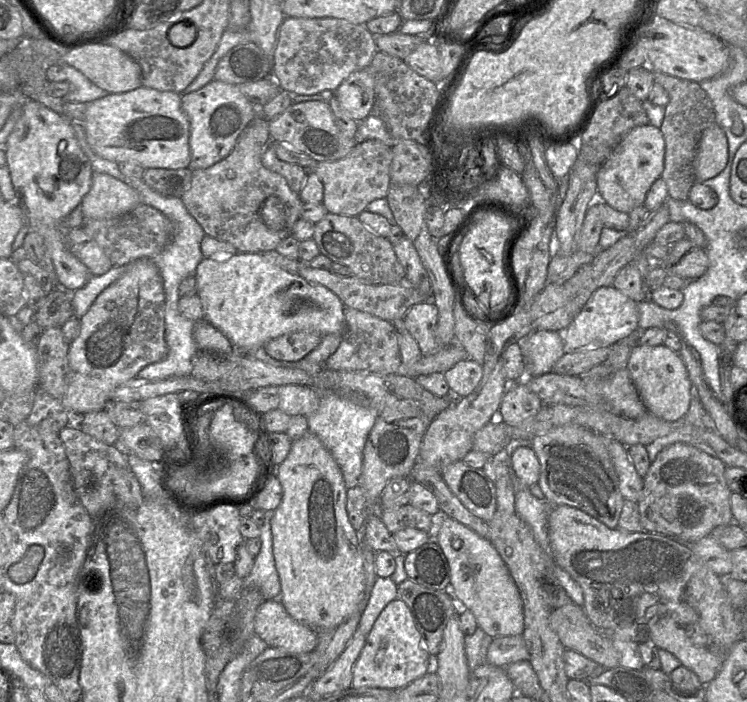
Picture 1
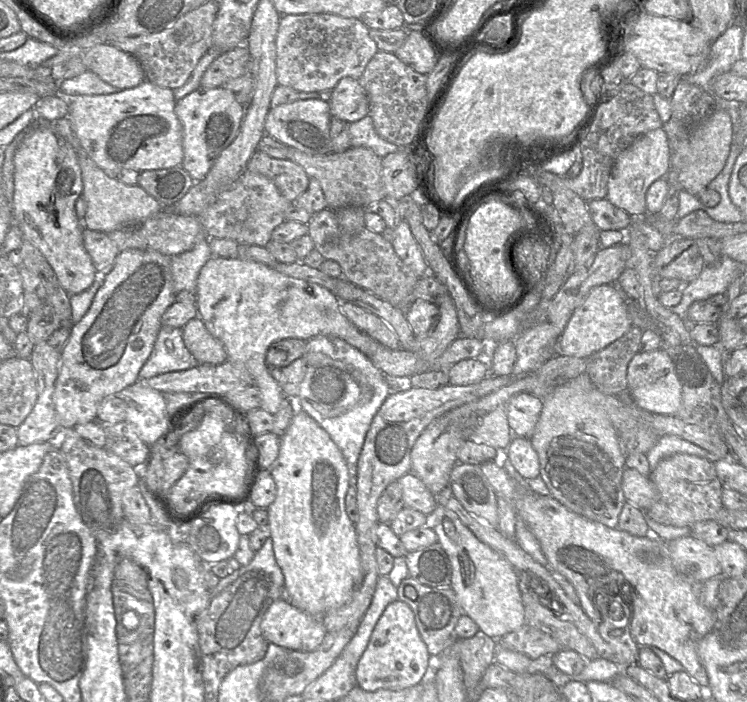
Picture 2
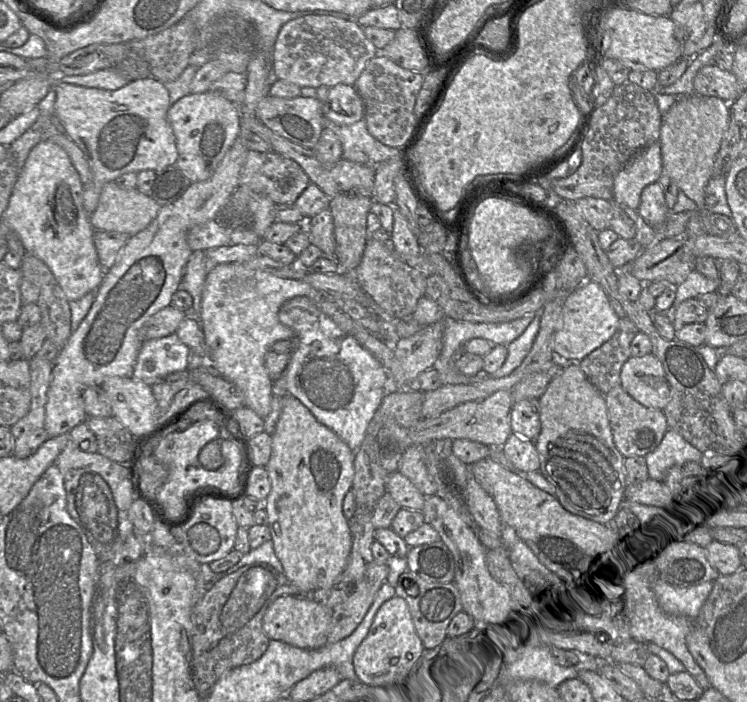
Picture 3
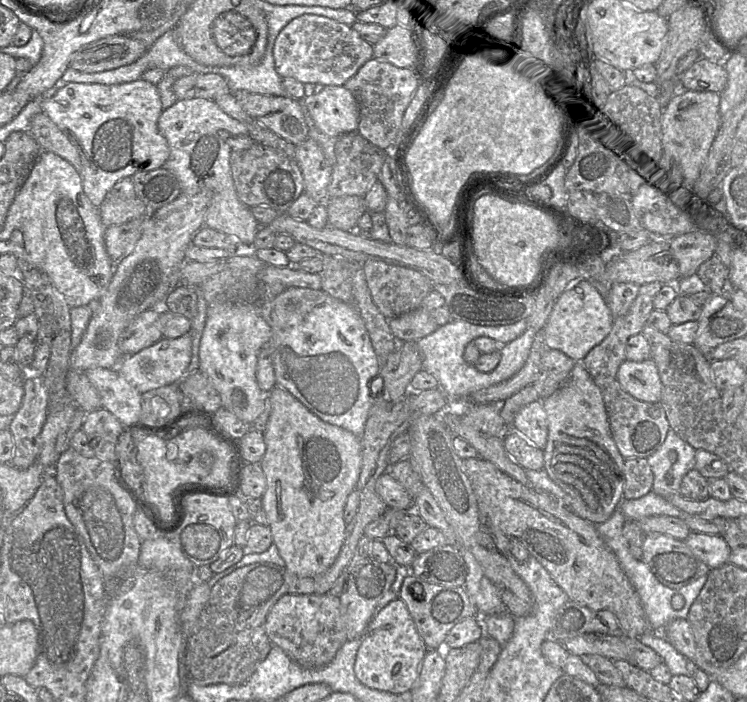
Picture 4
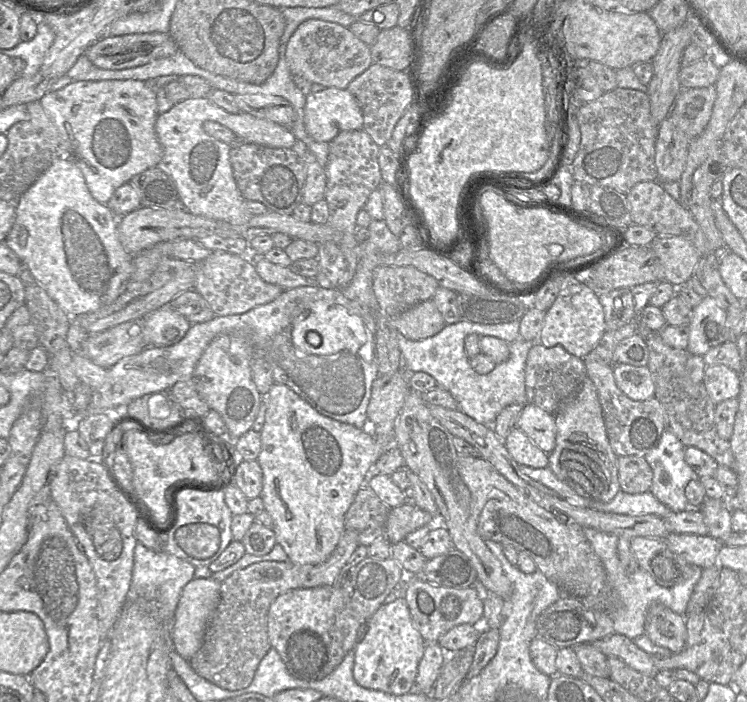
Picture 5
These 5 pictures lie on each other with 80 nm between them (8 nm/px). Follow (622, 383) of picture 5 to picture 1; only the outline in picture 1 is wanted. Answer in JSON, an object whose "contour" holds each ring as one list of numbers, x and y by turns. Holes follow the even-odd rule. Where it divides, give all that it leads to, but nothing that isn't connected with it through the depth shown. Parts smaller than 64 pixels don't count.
{"contour":[[637,345,629,357,627,369,646,410,663,420,682,419,690,407,692,384,680,354,665,345]]}

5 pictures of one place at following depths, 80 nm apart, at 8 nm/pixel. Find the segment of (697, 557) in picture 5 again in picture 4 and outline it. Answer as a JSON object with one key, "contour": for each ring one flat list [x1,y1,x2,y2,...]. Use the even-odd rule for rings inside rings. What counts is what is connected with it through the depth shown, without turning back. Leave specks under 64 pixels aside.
{"contour":[[691,532,683,541,693,554,710,569,718,568,729,562,731,548,721,535]]}

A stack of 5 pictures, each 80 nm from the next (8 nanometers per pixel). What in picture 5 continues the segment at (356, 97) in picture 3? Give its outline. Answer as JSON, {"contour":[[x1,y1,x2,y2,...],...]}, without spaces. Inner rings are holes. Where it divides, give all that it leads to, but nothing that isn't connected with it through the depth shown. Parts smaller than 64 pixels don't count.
{"contour":[[325,87,306,96,304,125,315,141,329,143,341,132,361,130,363,113,347,89]]}

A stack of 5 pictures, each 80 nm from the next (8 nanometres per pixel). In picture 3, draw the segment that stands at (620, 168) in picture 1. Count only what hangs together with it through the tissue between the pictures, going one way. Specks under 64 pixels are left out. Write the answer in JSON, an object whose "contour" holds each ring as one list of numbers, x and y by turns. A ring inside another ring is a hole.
{"contour":[[659,141,639,151,614,179,613,199,615,202,637,210,642,191,657,182,663,171]]}

